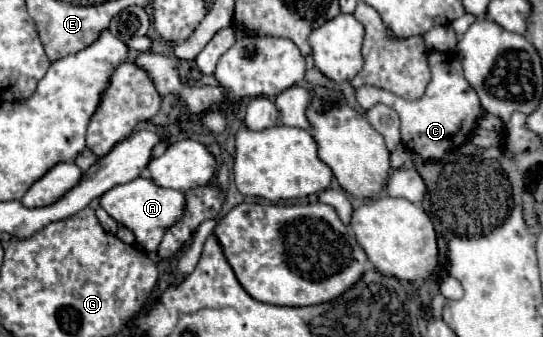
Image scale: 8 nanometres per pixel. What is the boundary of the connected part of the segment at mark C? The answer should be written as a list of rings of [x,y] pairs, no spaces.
[[[429,52],[429,68],[431,68],[431,82],[427,92],[419,100],[403,100],[387,90],[375,90],[373,86],[361,86],[357,90],[357,102],[363,110],[369,110],[377,102],[393,108],[401,118],[401,140],[403,144],[423,156],[423,158],[441,158],[449,148],[457,148],[467,142],[473,128],[477,126],[475,120],[483,112],[479,106],[479,98],[471,84],[463,78],[463,68],[453,52]]]

